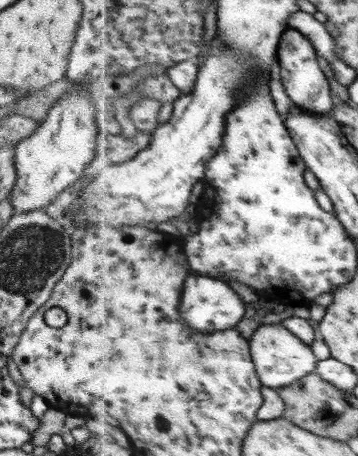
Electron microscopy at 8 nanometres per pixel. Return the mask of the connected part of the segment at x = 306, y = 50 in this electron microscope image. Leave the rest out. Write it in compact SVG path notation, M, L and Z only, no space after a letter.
M290 28L282 36L278 46L278 63L280 65L281 82L291 103L297 104L300 109L319 114L330 114L337 104L333 104L329 80L321 70L323 62L311 40L297 29Z

